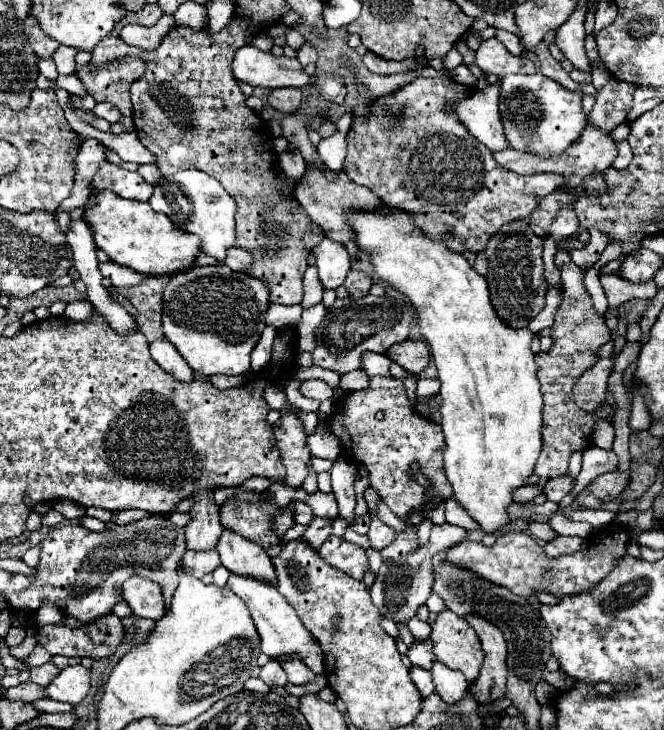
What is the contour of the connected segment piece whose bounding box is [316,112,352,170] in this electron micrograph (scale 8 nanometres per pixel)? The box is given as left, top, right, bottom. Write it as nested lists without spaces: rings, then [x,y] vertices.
[[[346,112],[336,124],[336,132],[330,138],[320,140],[320,144],[316,146],[320,158],[330,170],[342,170],[346,158],[346,134],[350,126],[352,126],[352,114]]]

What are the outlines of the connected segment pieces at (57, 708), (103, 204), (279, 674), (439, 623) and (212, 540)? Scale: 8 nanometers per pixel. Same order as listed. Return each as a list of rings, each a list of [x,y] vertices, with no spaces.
[[[46,698],[46,700],[42,700],[42,702],[34,702],[34,706],[40,708],[42,712],[74,712],[74,708],[76,708],[76,706],[72,706],[72,704],[56,702],[56,700],[50,700],[50,698]]]
[[[112,192],[96,194],[96,210],[84,210],[84,220],[90,222],[94,242],[112,262],[132,268],[148,276],[174,276],[194,266],[202,242],[198,236],[176,228],[166,214],[154,212],[148,202],[124,200]]]
[[[270,660],[266,666],[262,666],[260,670],[260,678],[264,680],[264,684],[268,684],[270,688],[276,688],[276,686],[286,686],[286,674],[284,670],[278,666],[280,662],[278,660]]]
[[[442,610],[432,624],[430,640],[438,662],[452,670],[460,670],[468,682],[474,682],[484,654],[476,632],[464,618],[452,614],[450,610]]]
[[[212,490],[198,492],[194,506],[190,508],[192,522],[186,526],[186,544],[190,550],[214,550],[222,526],[218,518],[218,506],[212,502]]]

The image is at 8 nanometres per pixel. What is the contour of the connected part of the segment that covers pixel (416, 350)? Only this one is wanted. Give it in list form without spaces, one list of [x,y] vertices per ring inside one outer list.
[[[404,340],[396,346],[390,346],[384,352],[388,358],[398,362],[406,372],[410,374],[420,374],[422,370],[428,368],[430,362],[430,352],[428,346],[422,340]]]

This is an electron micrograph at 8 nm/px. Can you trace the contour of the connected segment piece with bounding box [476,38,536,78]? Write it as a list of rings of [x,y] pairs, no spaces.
[[[496,38],[484,40],[480,48],[476,50],[476,64],[484,74],[496,74],[498,78],[504,78],[506,74],[532,74],[536,72],[536,66],[530,58],[524,56],[514,56]]]

